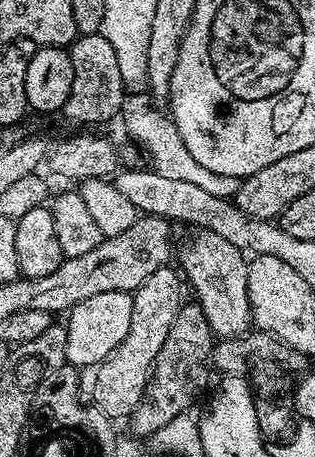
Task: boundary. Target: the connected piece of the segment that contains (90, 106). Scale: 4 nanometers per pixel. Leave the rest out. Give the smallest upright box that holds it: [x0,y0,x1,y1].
[62,32,126,126]

